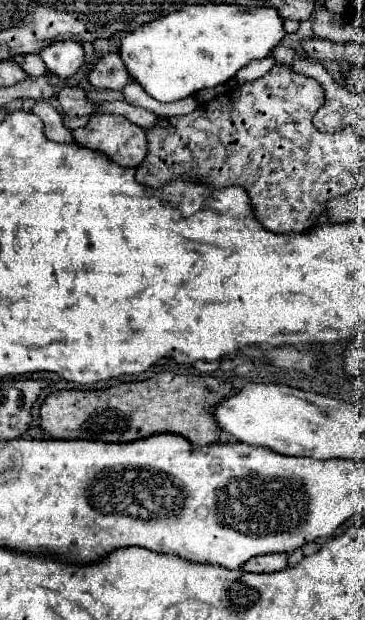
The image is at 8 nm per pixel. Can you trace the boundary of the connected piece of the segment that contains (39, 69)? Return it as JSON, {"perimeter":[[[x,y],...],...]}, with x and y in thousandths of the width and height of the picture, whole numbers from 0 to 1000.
{"perimeter":[[[90,87],[90,90],[68,90],[68,103],[63,103],[63,113],[85,123],[112,123],[123,119],[123,100],[107,87]]]}

